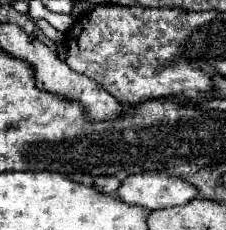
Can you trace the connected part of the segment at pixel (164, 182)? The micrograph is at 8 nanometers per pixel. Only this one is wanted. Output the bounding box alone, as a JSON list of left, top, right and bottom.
[117,173,199,211]

